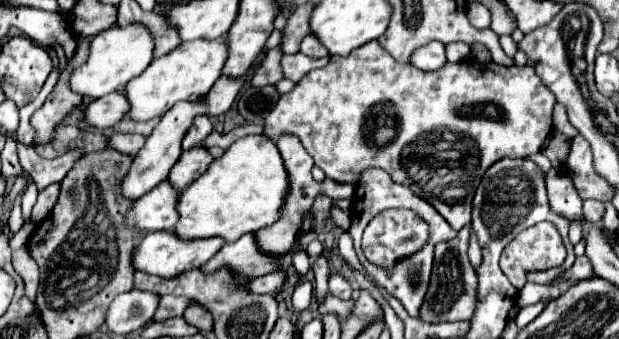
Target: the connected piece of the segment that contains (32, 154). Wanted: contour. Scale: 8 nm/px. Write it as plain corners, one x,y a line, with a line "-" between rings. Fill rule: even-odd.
16,141
18,145
18,159
20,165
24,167
24,171
32,177
32,181
36,183
38,191
42,191
44,187
58,183
64,179
64,175
68,173
68,169
74,165
76,159
80,159
78,151
68,151
62,157
56,157
52,163
48,163
48,159
42,159
34,147
24,145
20,141

